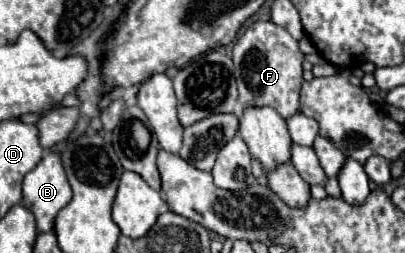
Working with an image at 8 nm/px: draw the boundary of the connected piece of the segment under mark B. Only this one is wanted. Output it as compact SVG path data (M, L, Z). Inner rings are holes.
M46 154L38 166L26 174L22 202L36 216L38 232L50 232L54 216L70 202L72 188L66 180L58 154Z

